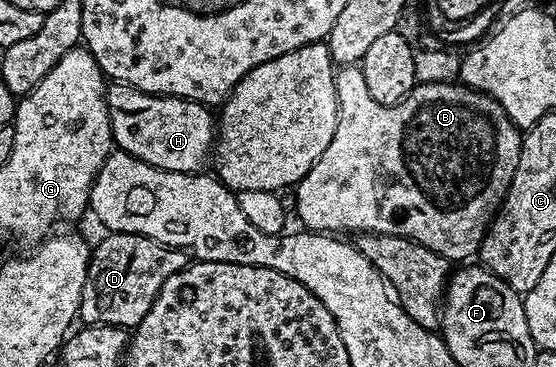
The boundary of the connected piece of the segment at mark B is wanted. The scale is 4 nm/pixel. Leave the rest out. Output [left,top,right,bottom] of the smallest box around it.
[295,66,523,262]

